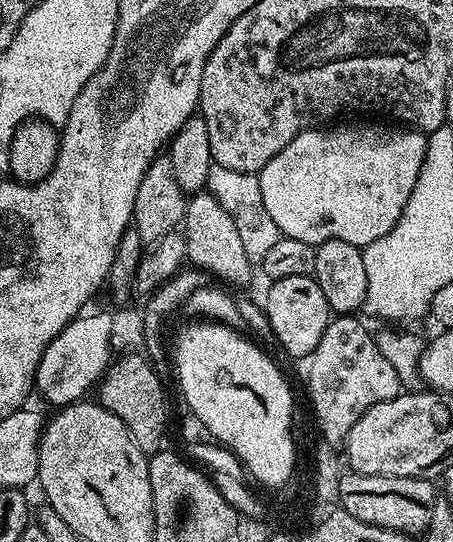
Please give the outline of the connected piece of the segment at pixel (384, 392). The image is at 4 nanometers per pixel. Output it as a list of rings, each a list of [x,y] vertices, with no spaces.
[[[336,316],[329,321],[318,348],[307,359],[308,398],[320,425],[319,437],[333,444],[343,444],[348,439],[350,428],[374,404],[394,400],[402,392],[398,372],[390,360],[382,356],[376,334],[368,331],[356,316]]]

